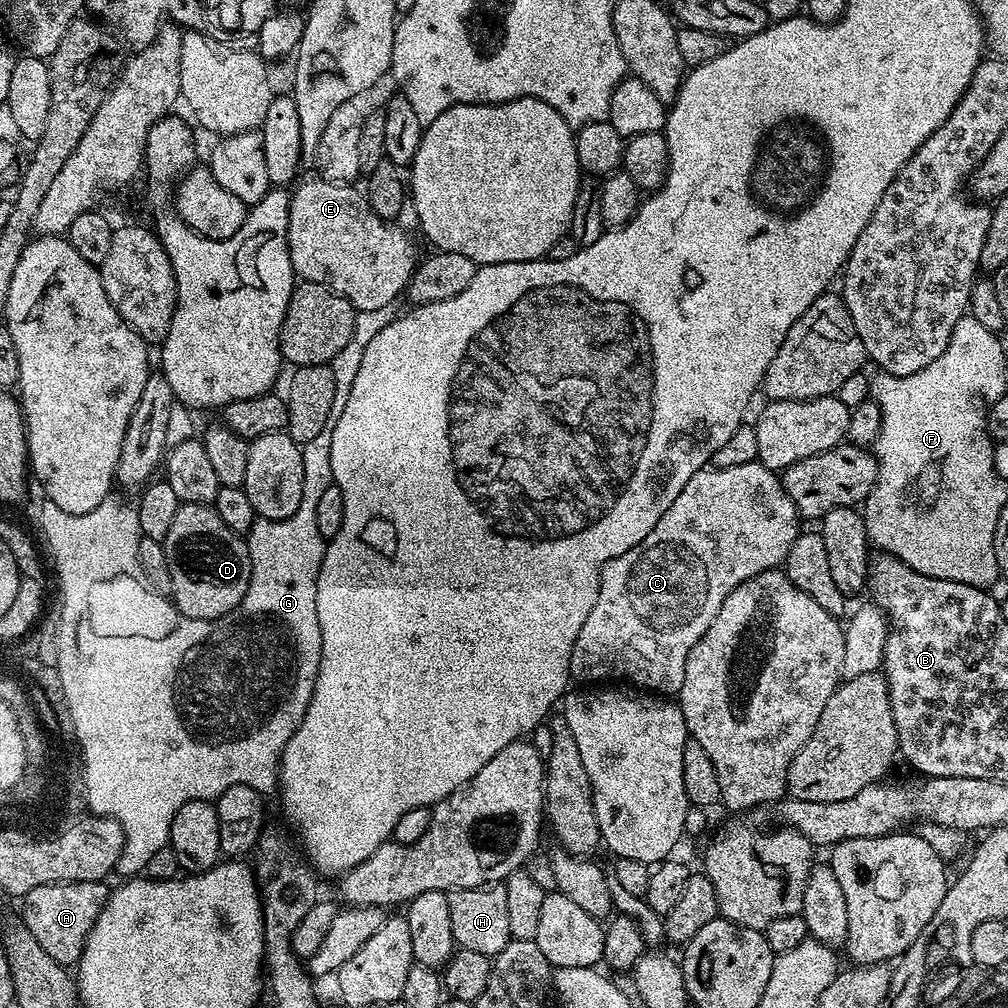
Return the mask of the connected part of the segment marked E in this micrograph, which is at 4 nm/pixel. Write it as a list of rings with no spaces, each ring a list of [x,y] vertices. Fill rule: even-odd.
[[[313,178],[308,180],[301,186],[297,192],[291,193],[292,201],[290,202],[290,218],[288,219],[288,253],[290,254],[290,262],[292,263],[293,273],[301,281],[321,284],[322,287],[329,288],[330,291],[336,292],[340,296],[346,297],[353,305],[357,312],[381,309],[387,303],[394,303],[401,299],[402,293],[407,289],[408,283],[412,280],[412,271],[416,269],[418,263],[418,255],[412,249],[412,244],[408,241],[408,236],[399,228],[399,223],[384,220],[378,214],[374,214],[374,210],[370,206],[367,196],[359,187],[353,186],[351,183],[335,184],[332,180],[322,180]]]

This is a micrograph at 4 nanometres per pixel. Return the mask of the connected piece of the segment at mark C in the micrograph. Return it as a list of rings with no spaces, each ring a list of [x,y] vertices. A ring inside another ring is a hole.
[[[759,462],[747,464],[746,466],[730,466],[729,468],[705,467],[686,486],[682,486],[682,494],[670,502],[670,510],[658,518],[658,526],[638,542],[626,554],[608,561],[600,572],[600,589],[598,590],[598,602],[594,602],[594,610],[586,614],[586,622],[582,622],[582,630],[578,630],[578,638],[574,642],[574,650],[570,654],[570,676],[573,681],[580,682],[620,682],[616,680],[629,680],[632,684],[637,684],[637,689],[647,690],[652,694],[663,694],[672,698],[682,690],[682,678],[686,674],[686,658],[694,646],[710,630],[710,622],[714,622],[714,614],[722,610],[722,602],[737,588],[742,582],[754,578],[763,572],[770,572],[779,569],[783,565],[784,559],[788,557],[790,546],[796,540],[801,531],[801,517],[796,511],[794,502],[784,493],[784,488],[780,485],[780,476],[773,469]]]

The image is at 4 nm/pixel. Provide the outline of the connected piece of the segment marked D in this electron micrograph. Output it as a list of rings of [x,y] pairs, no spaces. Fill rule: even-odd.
[[[181,504],[170,534],[162,542],[170,566],[173,604],[186,618],[217,620],[242,602],[250,586],[252,563],[248,542],[218,518],[215,507],[207,504]]]

